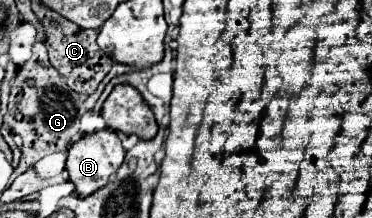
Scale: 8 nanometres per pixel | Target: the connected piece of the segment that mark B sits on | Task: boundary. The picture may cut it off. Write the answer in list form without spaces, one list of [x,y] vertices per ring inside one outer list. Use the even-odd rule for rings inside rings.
[[[100,130],[88,136],[82,136],[76,144],[70,146],[68,150],[68,160],[66,160],[66,170],[68,170],[68,180],[76,186],[76,194],[80,198],[86,198],[88,194],[94,194],[100,190],[100,186],[108,184],[108,178],[116,174],[116,170],[124,162],[124,148],[116,132],[112,130]]]

